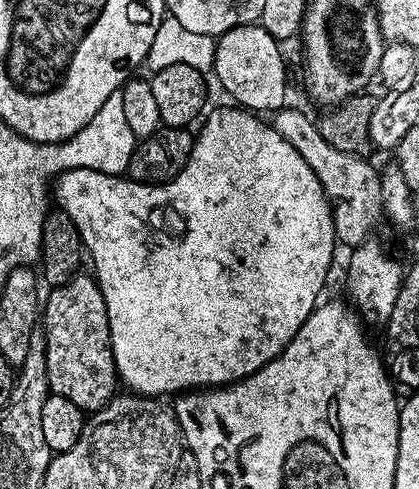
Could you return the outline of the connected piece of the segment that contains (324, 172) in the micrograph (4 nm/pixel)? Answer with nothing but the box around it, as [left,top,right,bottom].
[270,106,385,246]

